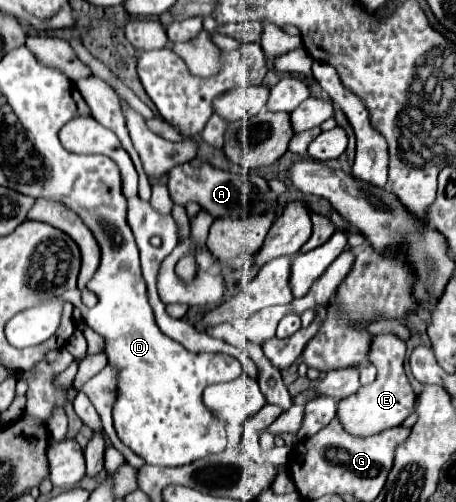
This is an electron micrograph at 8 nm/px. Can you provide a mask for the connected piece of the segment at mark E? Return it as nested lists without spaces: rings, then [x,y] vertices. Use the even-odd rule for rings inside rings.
[[[393,333],[373,335],[369,361],[377,367],[377,379],[371,385],[361,387],[357,393],[337,403],[337,419],[341,421],[347,433],[355,437],[375,435],[385,429],[401,425],[411,415],[413,405],[415,405],[415,393],[405,377],[403,359],[405,359],[405,341],[401,341]]]

